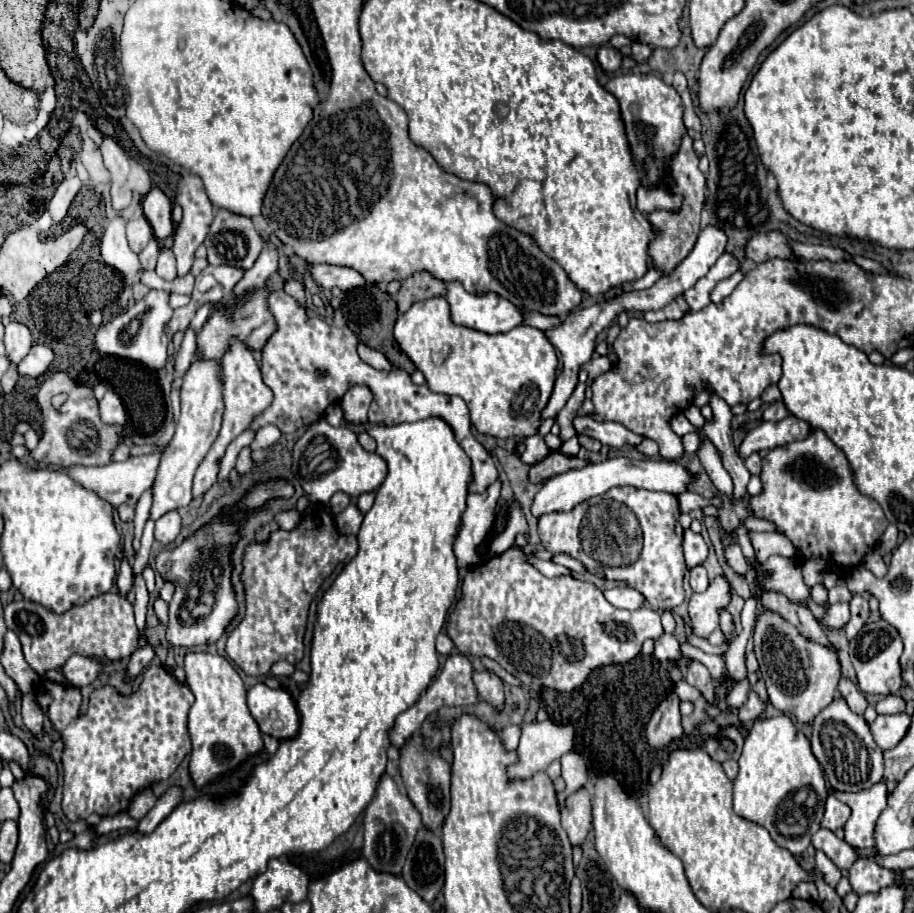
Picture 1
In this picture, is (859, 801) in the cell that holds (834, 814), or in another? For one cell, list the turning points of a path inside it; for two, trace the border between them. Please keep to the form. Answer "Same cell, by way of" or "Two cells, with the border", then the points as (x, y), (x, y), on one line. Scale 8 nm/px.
Two cells, with the border (829, 795), (837, 796), (838, 800), (845, 802), (852, 809), (851, 816), (848, 818), (848, 821), (846, 822), (844, 829)

